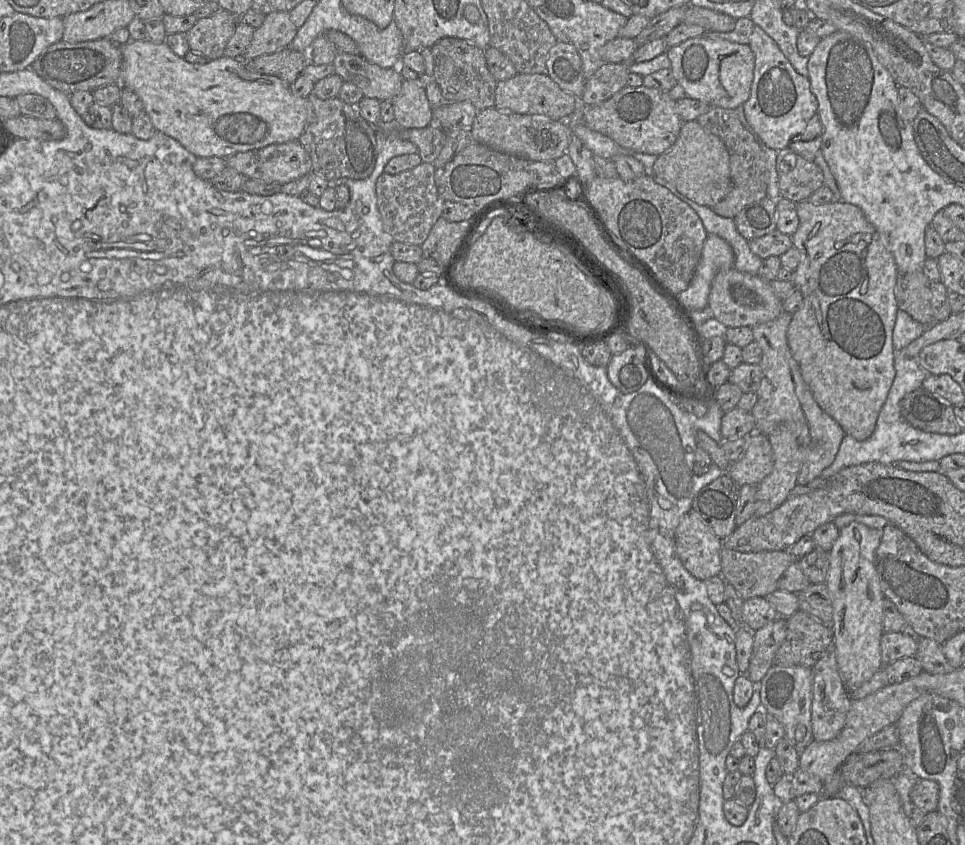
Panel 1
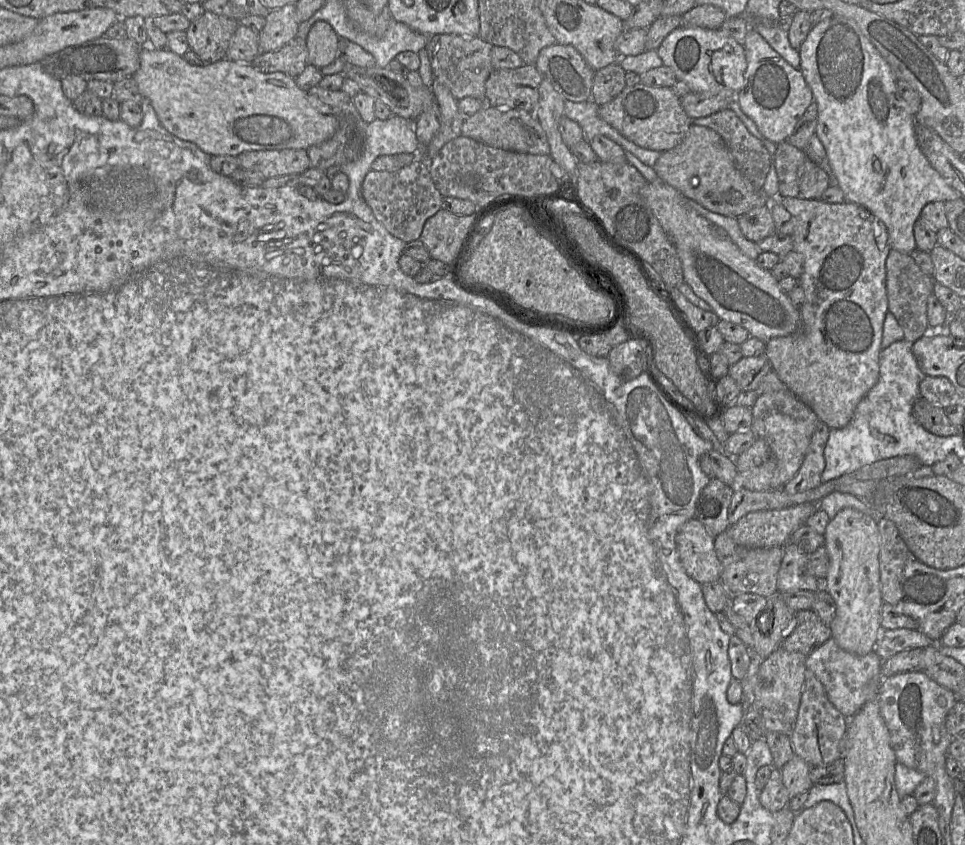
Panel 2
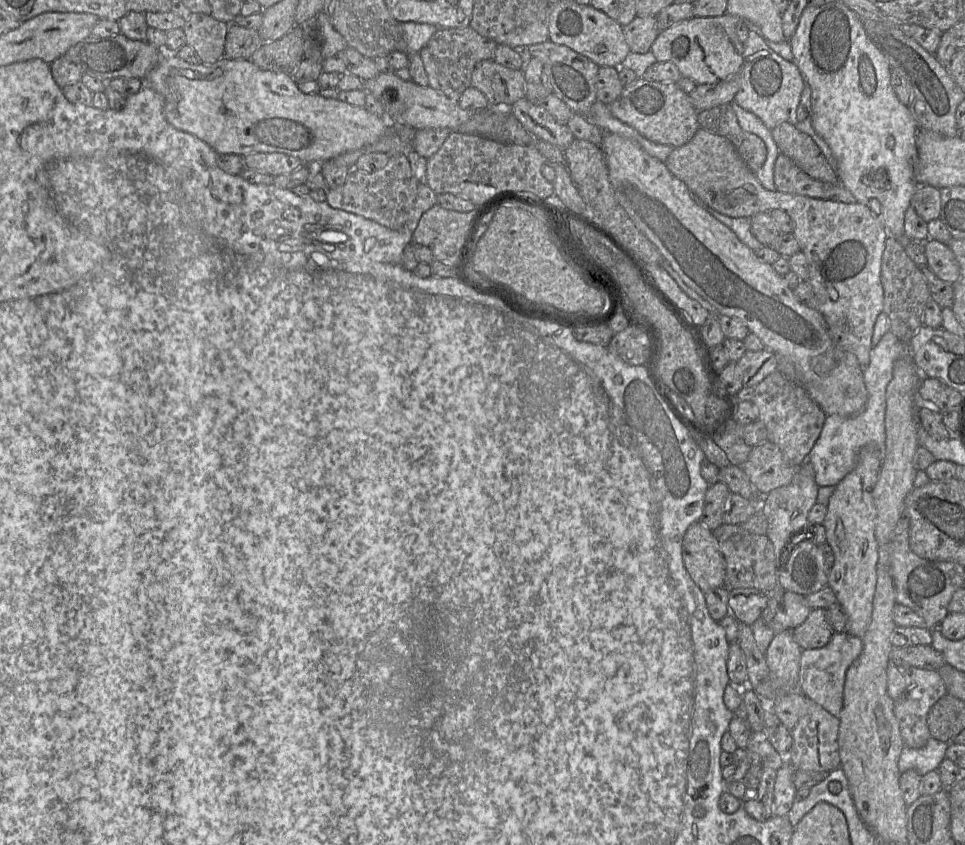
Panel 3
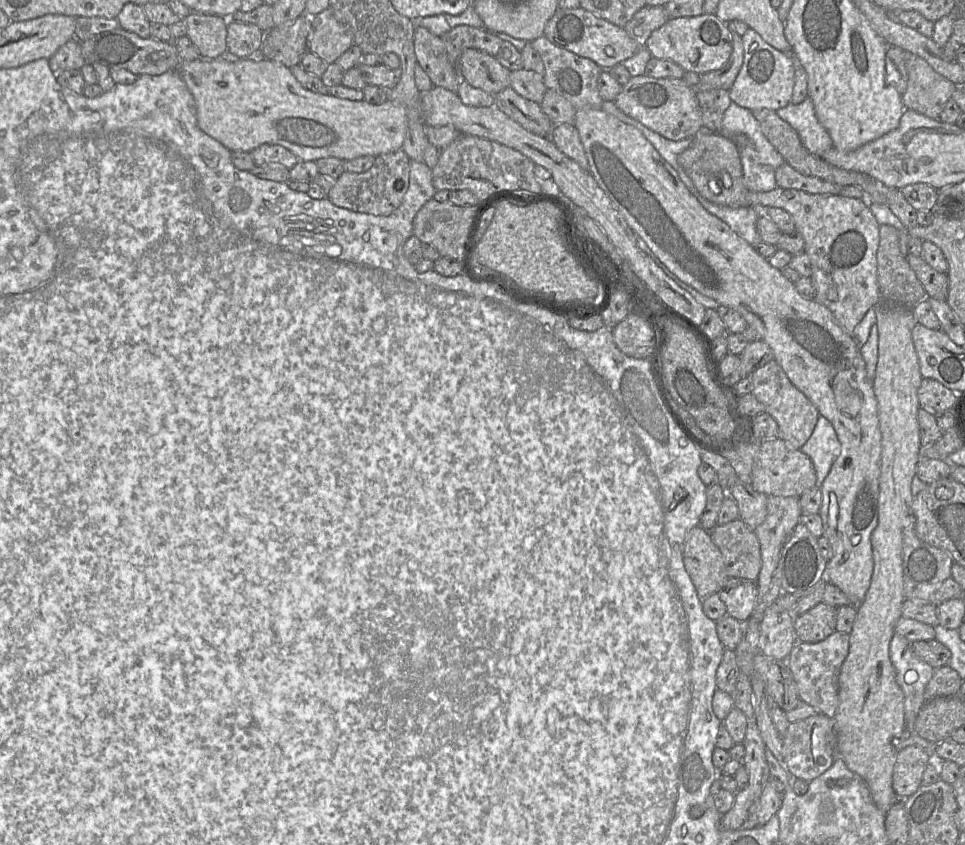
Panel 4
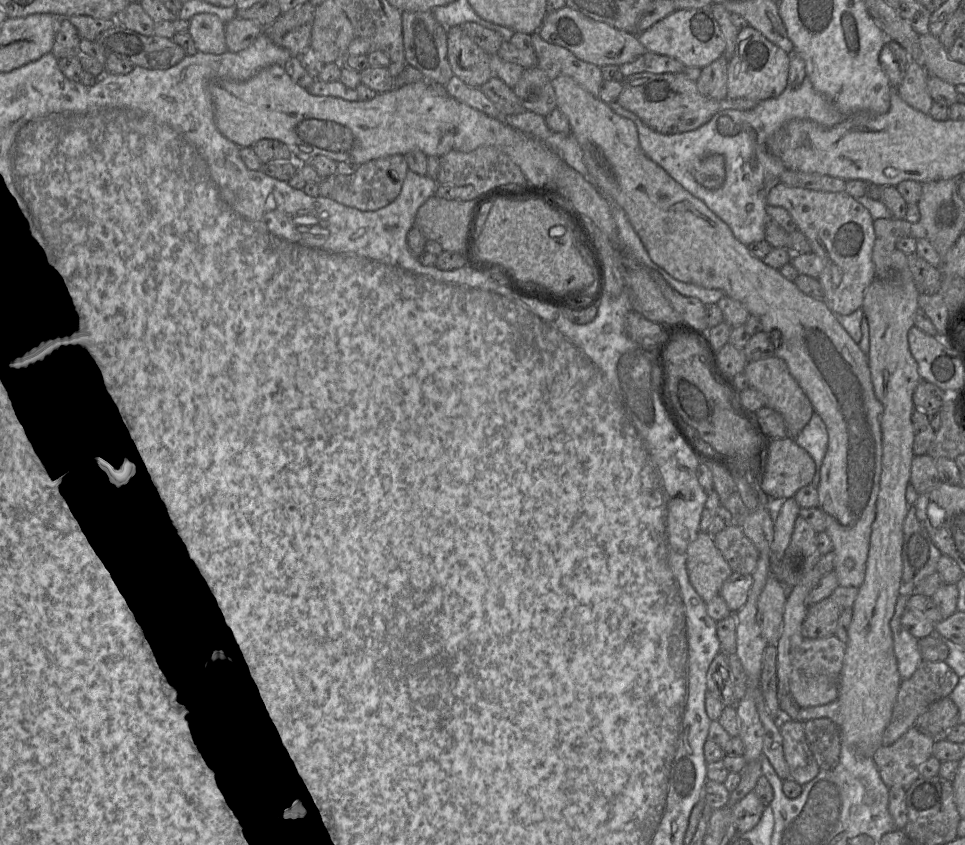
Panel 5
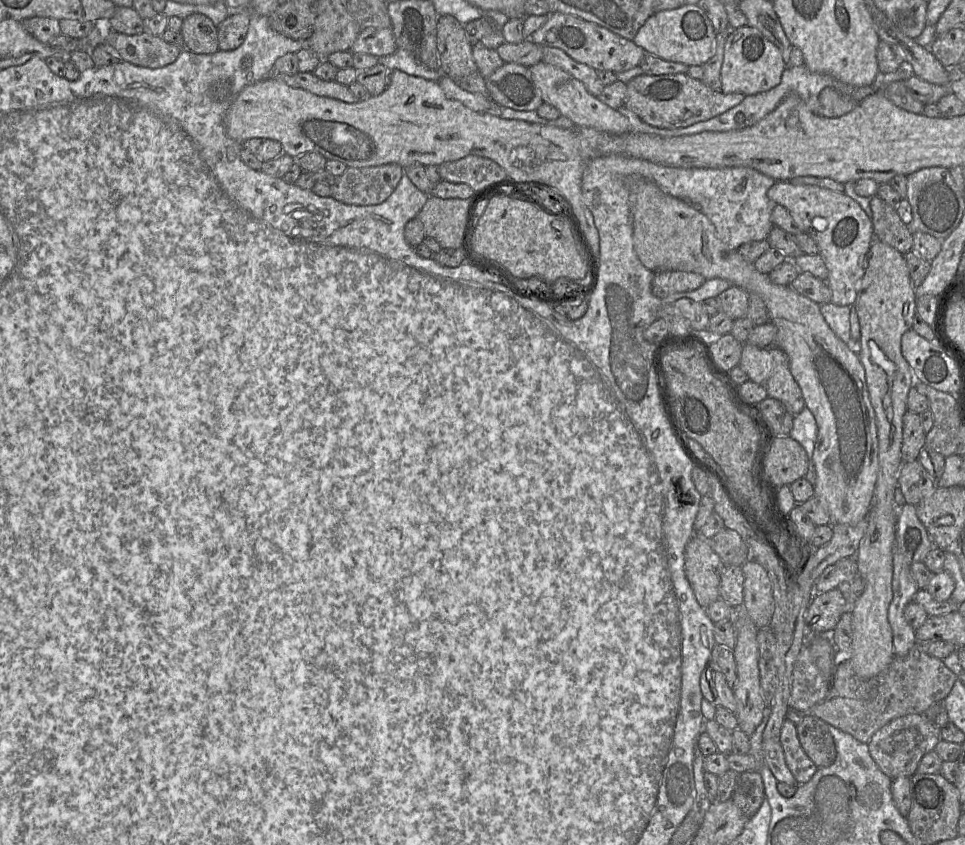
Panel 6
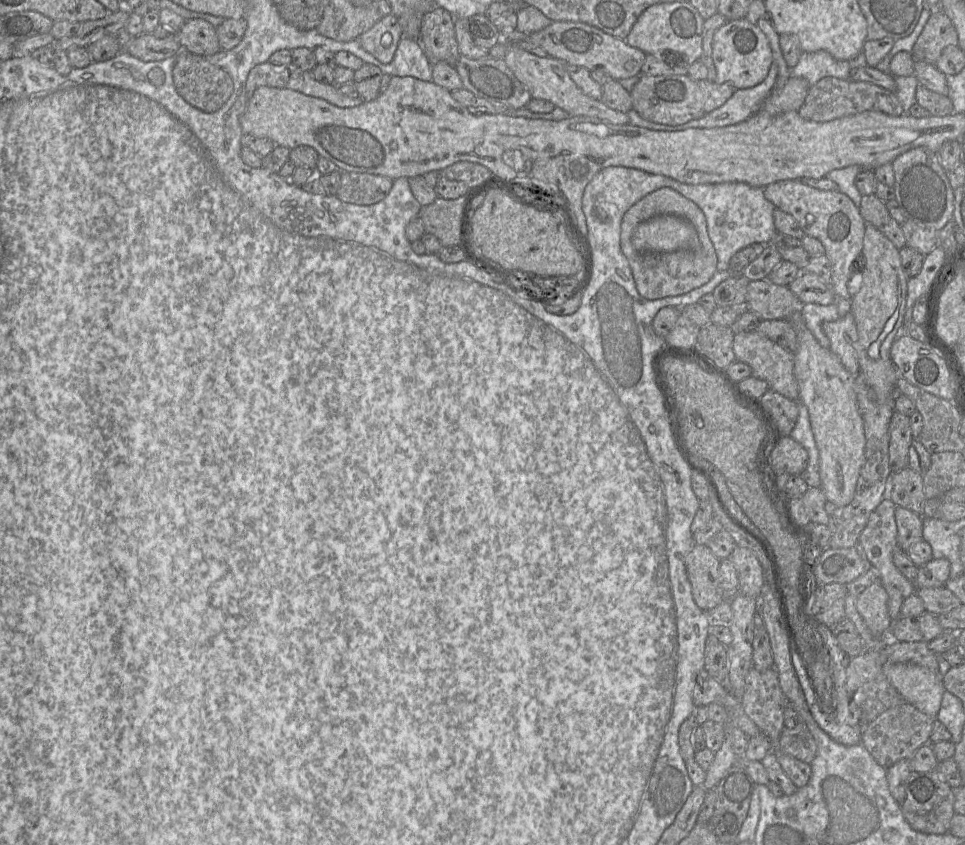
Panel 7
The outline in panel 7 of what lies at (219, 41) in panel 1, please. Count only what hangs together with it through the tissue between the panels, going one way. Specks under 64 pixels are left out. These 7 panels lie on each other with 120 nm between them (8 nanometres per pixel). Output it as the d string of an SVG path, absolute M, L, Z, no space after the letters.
M202 18L186 20L177 37L182 50L193 54L205 57L221 50L216 27Z

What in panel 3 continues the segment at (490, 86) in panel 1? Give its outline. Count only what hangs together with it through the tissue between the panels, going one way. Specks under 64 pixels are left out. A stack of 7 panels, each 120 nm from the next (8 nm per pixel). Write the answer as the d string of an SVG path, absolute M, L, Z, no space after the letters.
M468 26L438 29L428 41L427 47L442 75L455 90L462 93L471 86L471 77L475 66L480 61L493 59L498 45Z

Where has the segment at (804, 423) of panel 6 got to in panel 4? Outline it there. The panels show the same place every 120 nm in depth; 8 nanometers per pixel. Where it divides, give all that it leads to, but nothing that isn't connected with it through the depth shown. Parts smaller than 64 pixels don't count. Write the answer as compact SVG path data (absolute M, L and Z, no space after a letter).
M819 415L811 436L800 450L812 460L817 477L816 488L821 488L841 452L841 444L833 425Z

